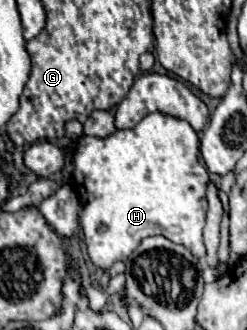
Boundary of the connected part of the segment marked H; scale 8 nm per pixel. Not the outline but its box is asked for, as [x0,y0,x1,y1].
[72,113,208,269]

